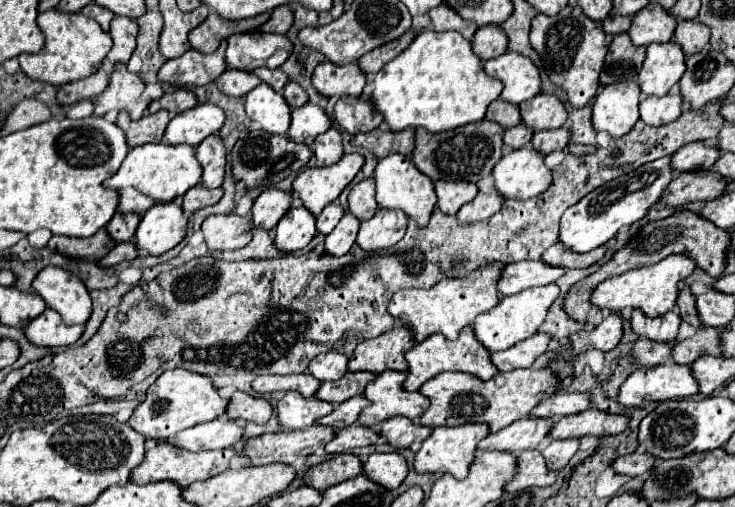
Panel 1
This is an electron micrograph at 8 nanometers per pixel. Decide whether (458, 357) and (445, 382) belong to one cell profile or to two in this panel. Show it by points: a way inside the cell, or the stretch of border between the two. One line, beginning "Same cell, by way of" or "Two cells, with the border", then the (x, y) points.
Two cells, with the border (420, 390), (420, 387), (426, 381), (432, 380), (440, 375), (440, 373), (448, 371), (469, 373), (484, 381), (492, 379), (499, 372)

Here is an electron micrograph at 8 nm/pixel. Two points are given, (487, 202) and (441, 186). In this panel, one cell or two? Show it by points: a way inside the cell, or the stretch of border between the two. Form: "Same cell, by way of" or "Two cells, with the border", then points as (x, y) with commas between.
Two cells, with the border (456, 216), (460, 207), (473, 201), (479, 191)

